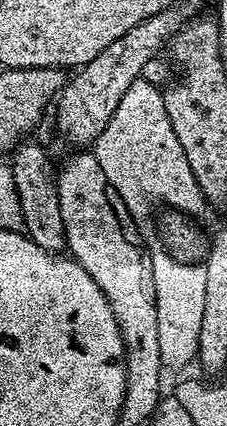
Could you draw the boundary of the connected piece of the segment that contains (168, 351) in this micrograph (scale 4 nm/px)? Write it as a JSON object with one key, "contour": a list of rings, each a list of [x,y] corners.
{"contour":[[[165,250],[152,255],[152,278],[156,278],[156,338],[160,342],[160,358],[167,369],[186,368],[195,363],[200,342],[200,325],[204,318],[206,269],[201,263],[176,260]]]}

